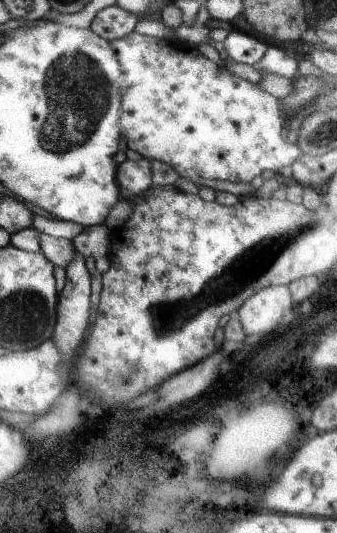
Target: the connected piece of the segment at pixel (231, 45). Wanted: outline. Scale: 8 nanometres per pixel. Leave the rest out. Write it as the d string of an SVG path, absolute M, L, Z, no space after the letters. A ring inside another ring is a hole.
M230 30L222 42L227 55L237 63L243 65L253 65L259 61L267 51L267 45L257 41L255 37L241 33L241 31Z

